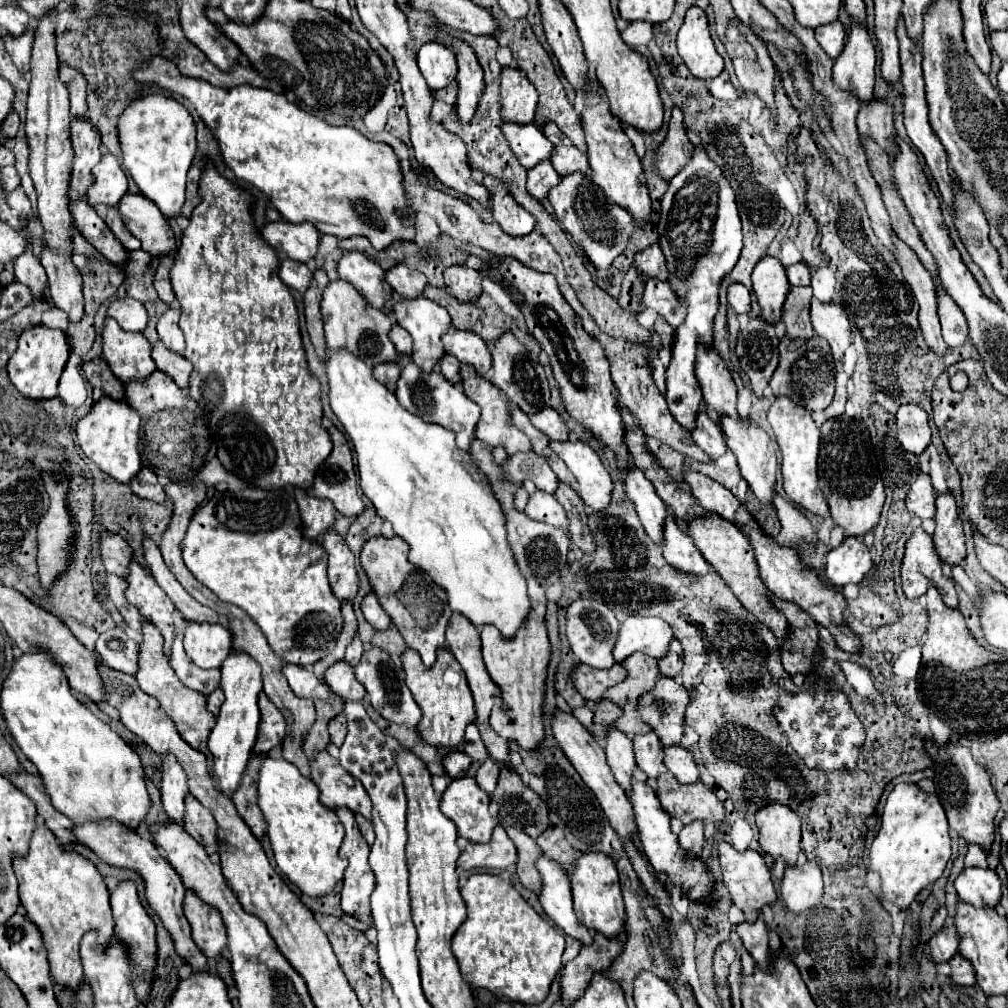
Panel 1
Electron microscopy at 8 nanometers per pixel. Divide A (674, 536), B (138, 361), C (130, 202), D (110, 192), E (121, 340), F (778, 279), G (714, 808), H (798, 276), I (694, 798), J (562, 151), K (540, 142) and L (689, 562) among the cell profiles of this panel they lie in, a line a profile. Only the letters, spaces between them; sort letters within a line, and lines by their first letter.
A L
B E
C
D
F
G I
H
J
K

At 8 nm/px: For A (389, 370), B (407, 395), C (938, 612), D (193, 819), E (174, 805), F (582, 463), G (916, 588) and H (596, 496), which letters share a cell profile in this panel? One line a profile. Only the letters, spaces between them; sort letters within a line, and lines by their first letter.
A
B
C
D
E
F H
G

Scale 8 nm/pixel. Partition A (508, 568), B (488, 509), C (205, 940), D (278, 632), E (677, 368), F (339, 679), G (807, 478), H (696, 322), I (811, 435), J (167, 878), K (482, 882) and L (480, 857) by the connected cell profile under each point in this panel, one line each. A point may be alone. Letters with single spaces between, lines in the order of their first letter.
A B
C
D
E H
F
G I
J
K
L

